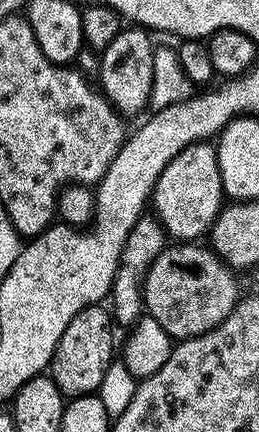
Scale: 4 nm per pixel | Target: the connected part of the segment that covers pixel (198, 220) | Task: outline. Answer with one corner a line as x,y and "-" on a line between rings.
211,141
189,145
157,177
155,191
150,202
155,203
153,214
167,231
168,236
175,241
199,241
210,232
215,224
215,218
225,206
221,169
219,168
219,153
216,144

